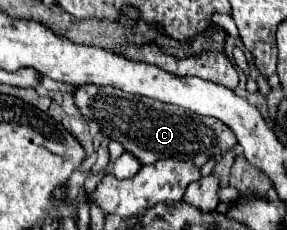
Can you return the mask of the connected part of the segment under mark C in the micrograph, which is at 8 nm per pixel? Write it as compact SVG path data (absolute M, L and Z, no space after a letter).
M77 87L75 101L87 123L95 121L105 137L117 139L125 147L125 151L133 153L141 163L153 163L157 159L175 157L181 161L193 161L201 167L211 157L223 155L237 143L233 131L215 117L203 117L179 105L137 97L131 93L117 91L113 87Z

